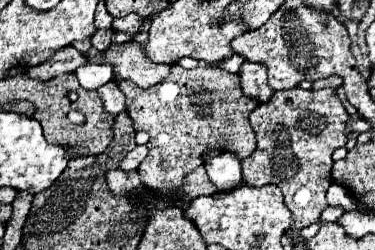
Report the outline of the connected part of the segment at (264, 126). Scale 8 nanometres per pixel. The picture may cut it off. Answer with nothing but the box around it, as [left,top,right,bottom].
[242,89,348,229]

